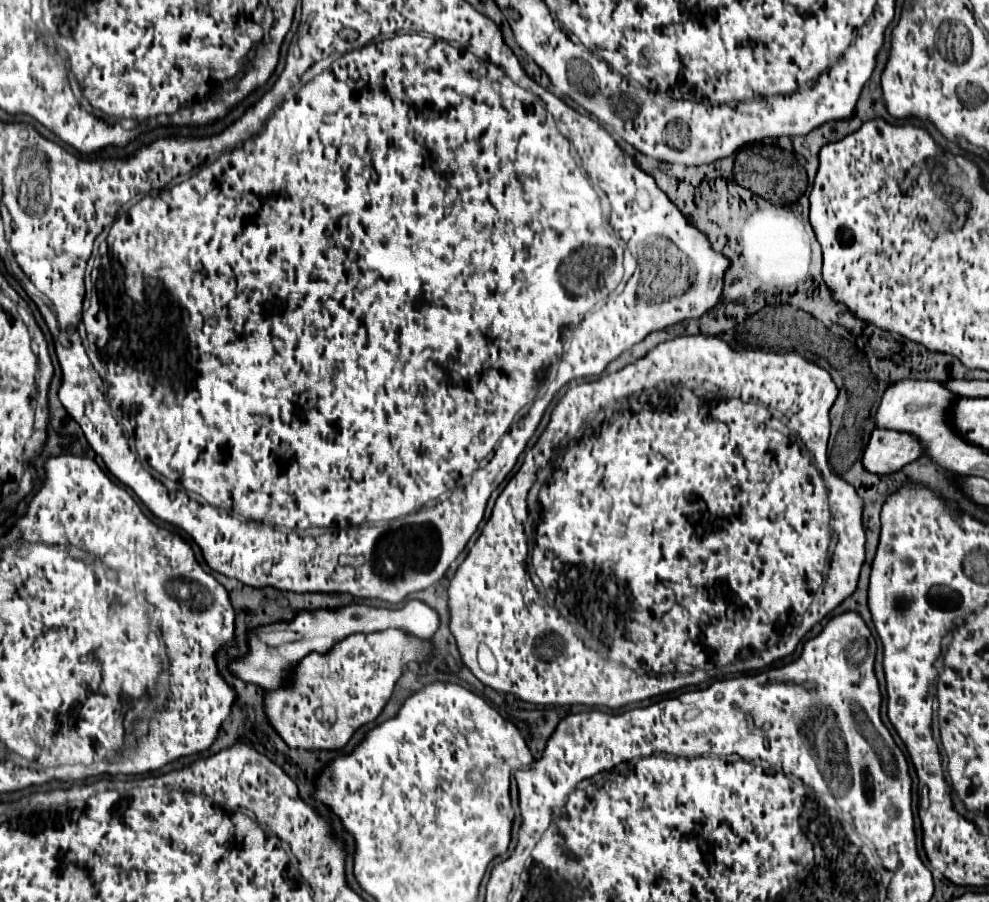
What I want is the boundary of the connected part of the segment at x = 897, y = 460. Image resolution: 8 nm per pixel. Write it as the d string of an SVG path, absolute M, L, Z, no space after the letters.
M876 428L864 452L864 468L874 474L892 474L902 466L918 460L924 446L914 434Z

